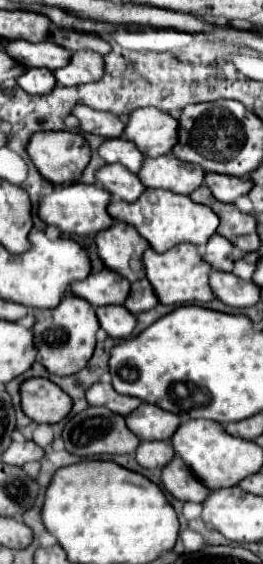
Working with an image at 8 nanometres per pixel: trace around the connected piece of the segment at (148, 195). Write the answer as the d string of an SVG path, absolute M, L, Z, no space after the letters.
M145 189L143 195L133 203L113 199L107 207L107 213L117 221L131 223L157 253L169 251L179 243L205 245L219 225L219 217L207 205L193 203L189 197L165 189Z

